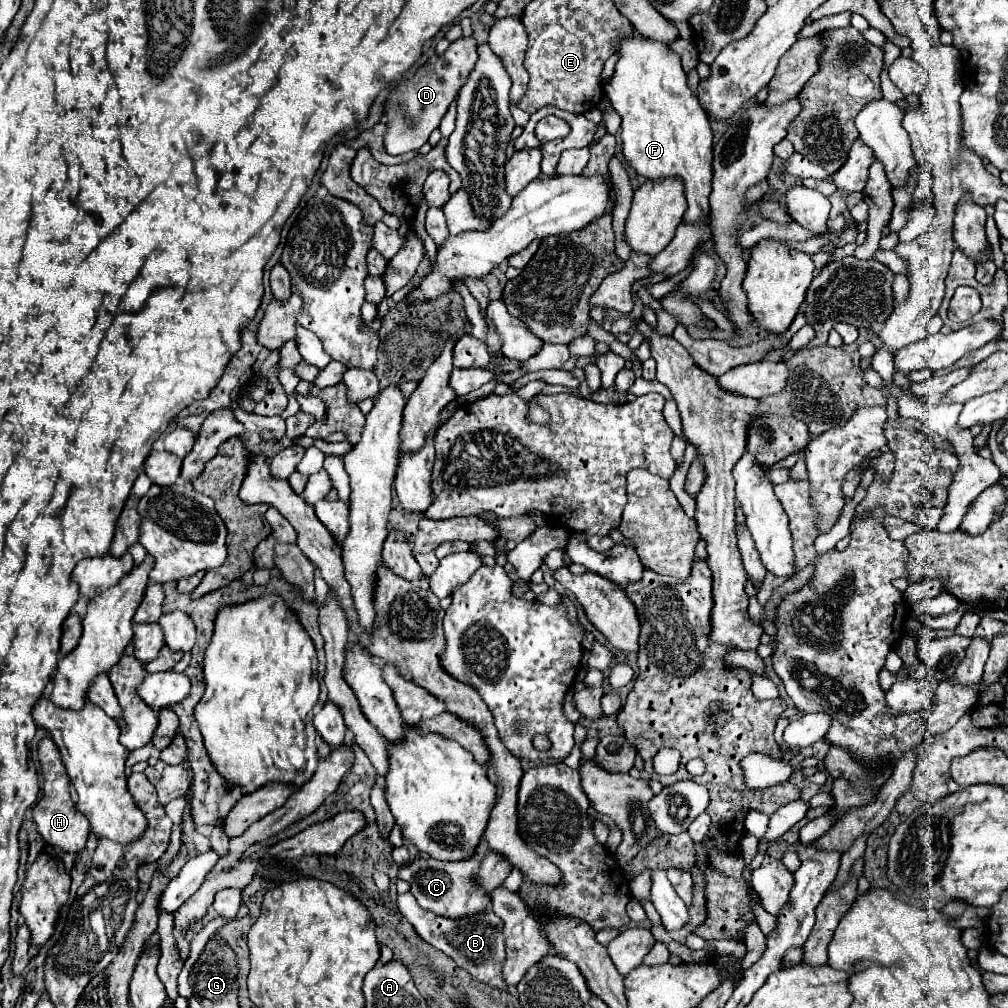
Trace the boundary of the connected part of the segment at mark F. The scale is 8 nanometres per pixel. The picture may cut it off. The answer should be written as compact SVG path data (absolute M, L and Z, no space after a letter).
M639 32L619 38L615 52L619 60L611 82L605 86L605 94L621 116L621 142L627 162L637 174L649 180L667 176L683 178L685 198L689 202L683 220L691 224L705 220L713 176L713 132L707 112L687 86L687 74L681 68L679 54L667 44L649 40Z

